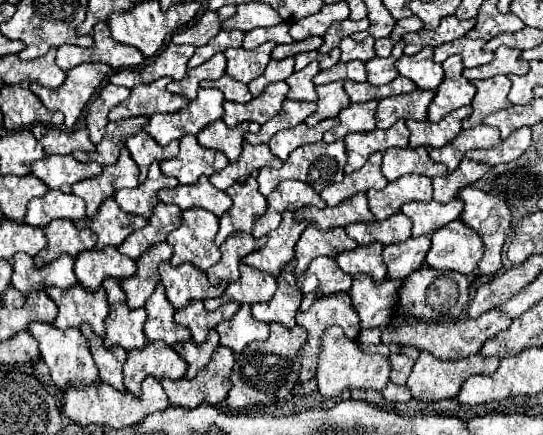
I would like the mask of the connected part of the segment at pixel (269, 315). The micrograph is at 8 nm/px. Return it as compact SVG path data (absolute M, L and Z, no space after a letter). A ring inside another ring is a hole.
M288 262L280 274L276 276L278 282L278 290L272 296L272 300L264 302L264 304L252 304L252 316L260 322L278 322L286 328L294 328L296 326L296 312L300 308L302 302L302 292L296 286L296 278L294 278L294 266L296 262Z

